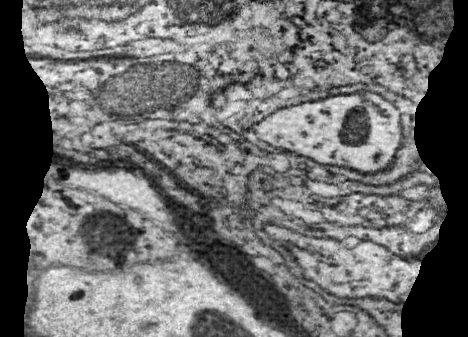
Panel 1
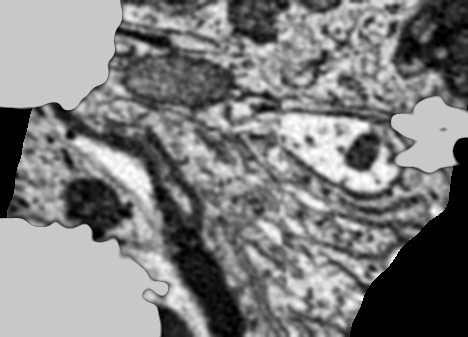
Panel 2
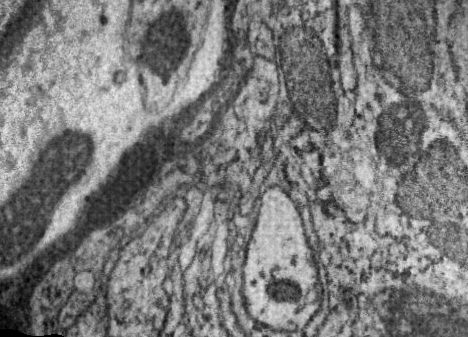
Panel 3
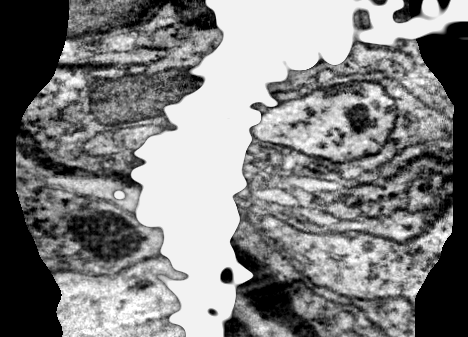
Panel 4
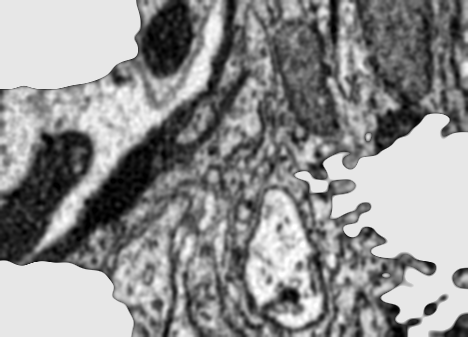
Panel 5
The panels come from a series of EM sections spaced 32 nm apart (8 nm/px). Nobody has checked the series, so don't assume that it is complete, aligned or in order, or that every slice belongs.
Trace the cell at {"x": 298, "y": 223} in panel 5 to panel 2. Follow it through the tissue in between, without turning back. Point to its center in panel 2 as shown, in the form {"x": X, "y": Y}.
{"x": 365, "y": 155}

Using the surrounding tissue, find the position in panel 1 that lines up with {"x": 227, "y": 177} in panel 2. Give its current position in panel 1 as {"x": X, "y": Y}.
{"x": 225, "y": 166}

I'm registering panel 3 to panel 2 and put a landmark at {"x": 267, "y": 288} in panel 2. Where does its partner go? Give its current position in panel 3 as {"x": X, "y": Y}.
{"x": 147, "y": 236}

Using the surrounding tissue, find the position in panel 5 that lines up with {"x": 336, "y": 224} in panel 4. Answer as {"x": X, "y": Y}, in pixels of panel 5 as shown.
{"x": 179, "y": 271}

